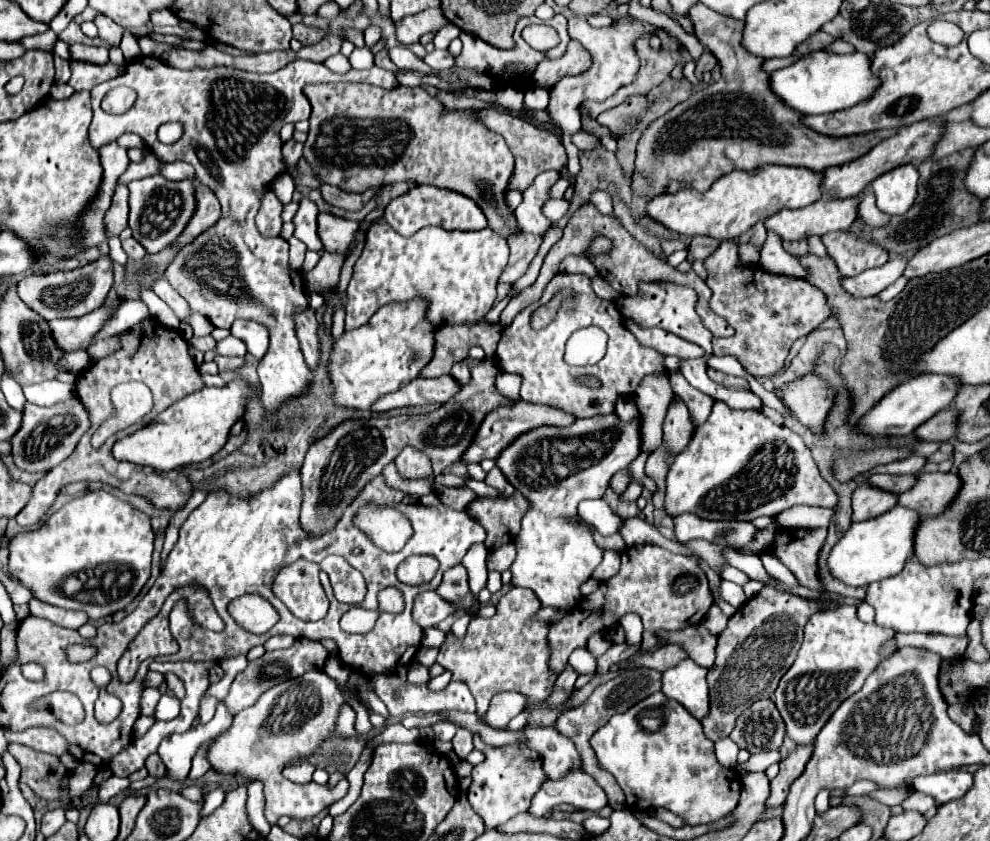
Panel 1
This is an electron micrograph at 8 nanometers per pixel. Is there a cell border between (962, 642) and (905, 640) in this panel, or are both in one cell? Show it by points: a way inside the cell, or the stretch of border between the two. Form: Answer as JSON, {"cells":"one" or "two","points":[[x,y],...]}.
{"cells":"one","points":[[956,648]]}

